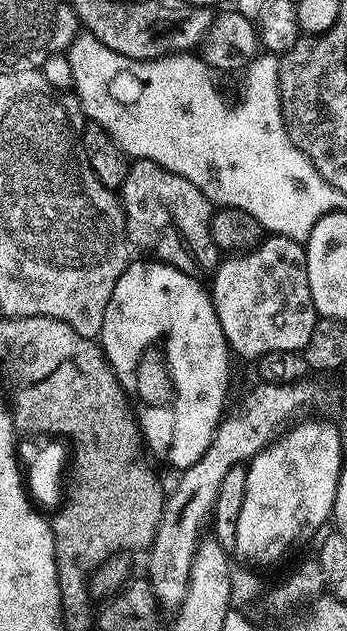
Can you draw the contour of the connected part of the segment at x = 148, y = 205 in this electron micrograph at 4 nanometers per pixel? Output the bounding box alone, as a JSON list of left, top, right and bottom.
[119,158,219,280]

